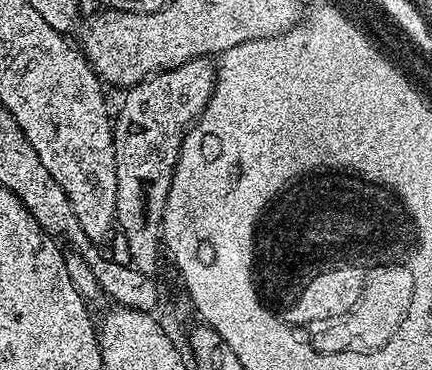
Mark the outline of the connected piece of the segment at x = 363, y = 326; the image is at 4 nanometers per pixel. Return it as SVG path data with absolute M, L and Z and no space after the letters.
M382 268L372 272L368 278L368 286L364 290L366 296L362 296L364 302L356 308L356 316L350 316L332 330L318 330L314 334L316 350L320 353L340 353L369 352L376 348L374 342L378 342L380 336L384 340L396 326L400 314L404 312L410 298L410 288L412 288L410 274L402 268Z

